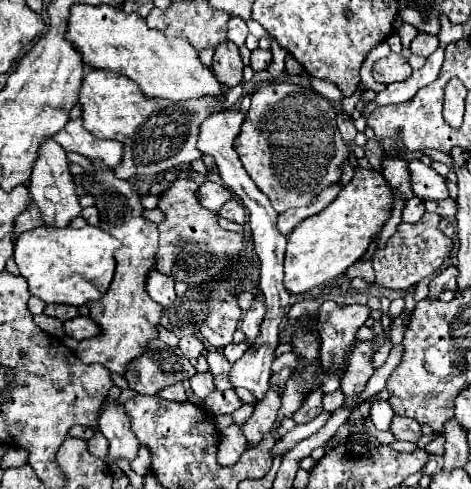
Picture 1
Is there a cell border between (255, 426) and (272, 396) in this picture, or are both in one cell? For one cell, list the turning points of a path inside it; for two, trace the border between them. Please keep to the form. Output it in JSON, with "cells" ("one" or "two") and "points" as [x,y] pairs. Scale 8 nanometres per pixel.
{"cells":"one","points":[[263,411]]}

